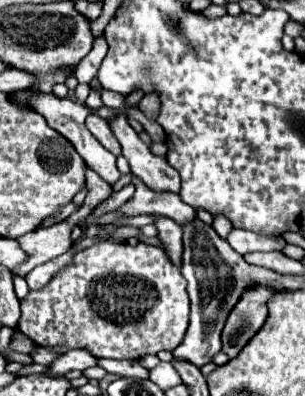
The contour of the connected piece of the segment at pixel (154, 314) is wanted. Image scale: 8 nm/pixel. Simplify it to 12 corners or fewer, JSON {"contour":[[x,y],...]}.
{"contour":[[103,241],[21,301],[57,351],[141,359],[183,341],[163,249]]}

